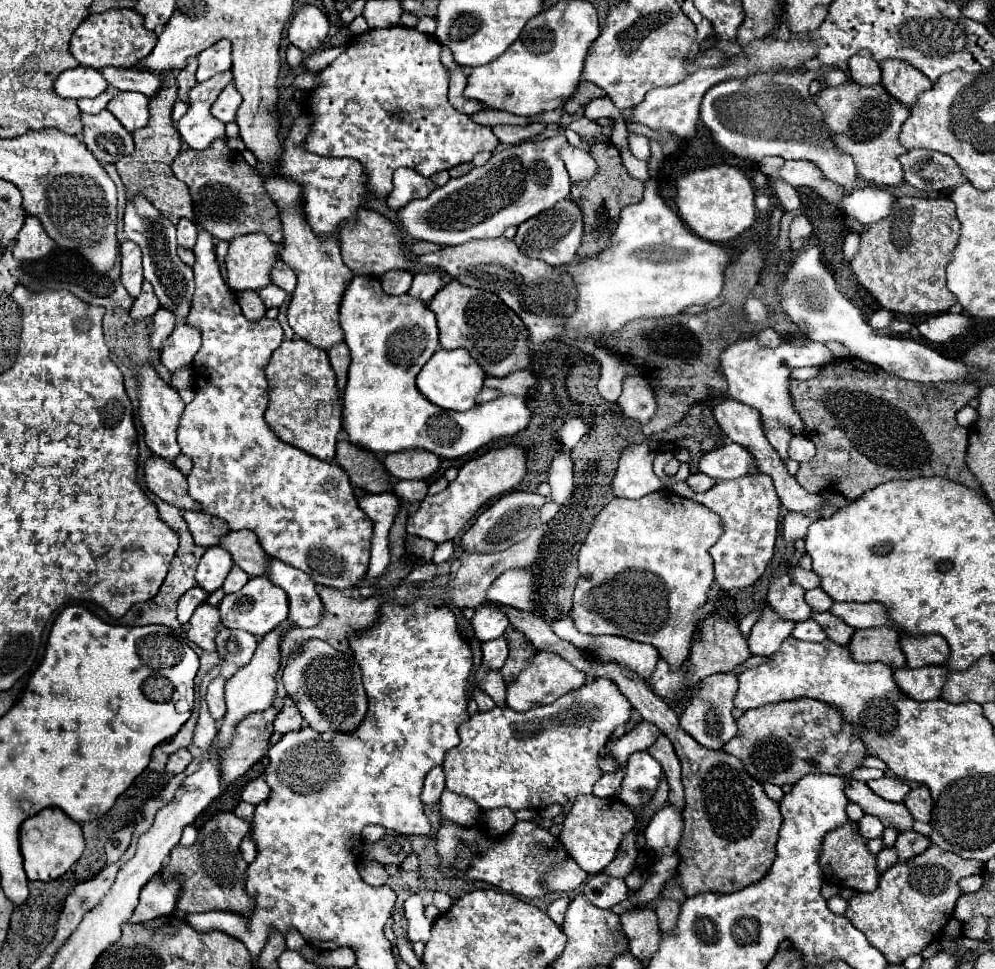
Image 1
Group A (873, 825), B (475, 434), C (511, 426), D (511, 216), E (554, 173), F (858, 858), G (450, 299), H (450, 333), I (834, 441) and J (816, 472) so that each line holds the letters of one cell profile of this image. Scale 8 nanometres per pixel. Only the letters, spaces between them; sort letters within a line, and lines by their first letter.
A
B C
D E
F
G H
I J

